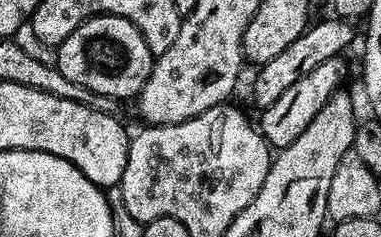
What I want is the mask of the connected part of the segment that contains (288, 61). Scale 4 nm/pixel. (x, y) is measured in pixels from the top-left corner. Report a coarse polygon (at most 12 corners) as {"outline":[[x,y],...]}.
{"outline":[[345,19],[311,24],[257,66],[254,101],[276,103],[296,79],[353,43]]}

